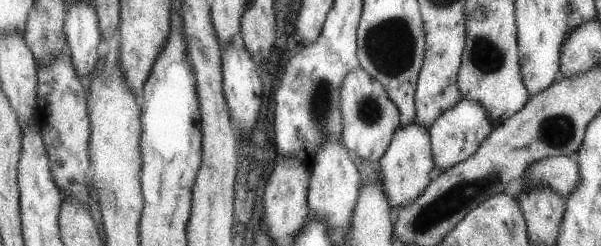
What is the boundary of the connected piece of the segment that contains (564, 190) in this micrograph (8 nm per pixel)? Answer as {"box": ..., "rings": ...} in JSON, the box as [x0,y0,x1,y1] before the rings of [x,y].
{"box":[527,155,580,199],"rings":[[[575,155],[544,157],[530,164],[527,186],[547,186],[565,199],[580,181]]]}

